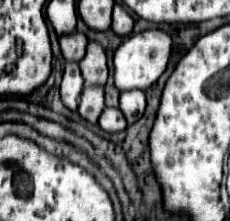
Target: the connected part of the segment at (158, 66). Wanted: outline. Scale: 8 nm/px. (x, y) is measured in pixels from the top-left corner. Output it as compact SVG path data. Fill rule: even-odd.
M145 30L133 36L127 36L121 46L115 50L113 68L115 68L115 86L123 92L129 88L149 88L165 72L171 58L173 40L163 30Z

